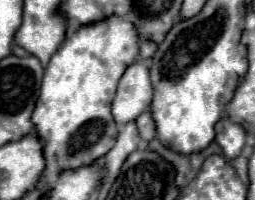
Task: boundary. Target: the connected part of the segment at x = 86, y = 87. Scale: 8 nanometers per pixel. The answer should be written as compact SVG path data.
M111 16L103 22L95 22L89 26L79 26L71 32L71 36L63 42L63 46L51 56L43 84L41 94L37 100L37 106L33 110L31 122L33 122L33 136L45 144L45 170L39 184L55 184L59 182L59 176L65 170L77 170L81 166L89 166L93 160L99 160L99 156L105 156L117 138L117 124L111 116L111 102L115 96L115 86L125 72L129 64L133 64L139 56L139 38L133 28L133 24L121 16Z

